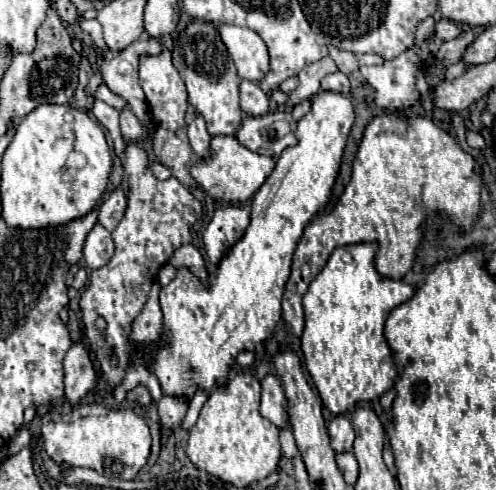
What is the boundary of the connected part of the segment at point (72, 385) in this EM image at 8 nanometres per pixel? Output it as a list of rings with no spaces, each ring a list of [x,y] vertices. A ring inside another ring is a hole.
[[[82,341],[74,343],[64,359],[64,385],[66,399],[70,403],[78,403],[96,383],[96,371],[90,359],[88,349]]]

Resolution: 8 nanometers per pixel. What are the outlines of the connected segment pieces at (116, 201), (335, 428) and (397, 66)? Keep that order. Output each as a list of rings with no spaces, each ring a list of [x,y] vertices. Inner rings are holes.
[[[118,187],[112,191],[112,195],[102,203],[100,213],[98,213],[98,223],[104,225],[108,231],[114,231],[116,225],[120,223],[122,215],[126,209],[126,197],[124,191]]]
[[[338,415],[328,423],[328,435],[330,435],[330,443],[332,449],[336,453],[344,453],[344,451],[352,451],[354,445],[354,429],[352,423],[346,415]]]
[[[404,51],[384,65],[360,67],[360,73],[374,87],[376,105],[382,109],[406,109],[420,99],[414,85],[416,55],[412,51]]]

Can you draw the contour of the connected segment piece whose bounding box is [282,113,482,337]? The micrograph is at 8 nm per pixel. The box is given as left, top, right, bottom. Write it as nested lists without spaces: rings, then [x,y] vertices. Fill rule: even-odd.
[[[384,113],[376,115],[364,129],[362,141],[358,145],[358,153],[352,163],[352,177],[346,185],[344,193],[340,195],[338,203],[330,213],[316,215],[304,229],[304,235],[294,251],[292,259],[292,273],[284,289],[282,297],[282,319],[288,329],[288,333],[300,337],[304,329],[304,309],[302,309],[302,297],[310,285],[310,281],[322,271],[328,257],[336,247],[352,245],[352,243],[368,243],[374,241],[378,245],[376,251],[376,271],[382,277],[390,279],[402,279],[414,263],[414,253],[418,247],[418,241],[422,237],[422,221],[430,215],[430,211],[442,211],[446,213],[454,223],[460,227],[470,229],[474,223],[474,217],[480,211],[480,181],[476,171],[478,163],[472,159],[472,155],[464,153],[460,145],[442,129],[438,129],[430,119],[426,117],[414,117],[414,115],[402,115],[402,113]]]

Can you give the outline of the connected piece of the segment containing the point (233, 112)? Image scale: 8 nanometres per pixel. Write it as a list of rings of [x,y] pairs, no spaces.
[[[192,21],[176,39],[172,59],[180,71],[186,87],[188,101],[204,117],[210,135],[234,135],[242,123],[242,111],[238,105],[238,85],[240,77],[236,73],[234,61],[228,55],[220,35],[212,23]]]

